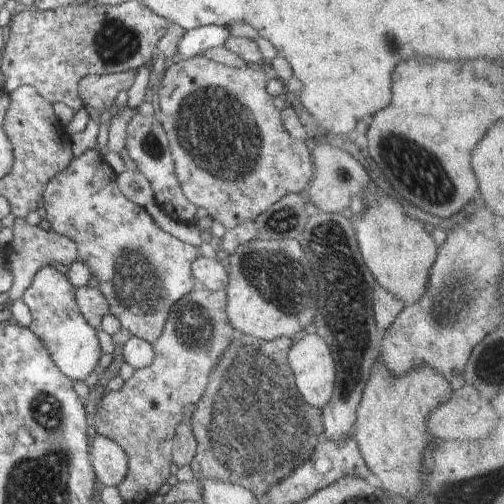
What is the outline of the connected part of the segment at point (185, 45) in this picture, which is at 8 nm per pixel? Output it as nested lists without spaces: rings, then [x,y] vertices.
[[[203,25],[185,32],[178,44],[177,52],[182,58],[186,58],[189,53],[194,58],[202,55],[205,50],[226,44],[230,36],[226,27]]]

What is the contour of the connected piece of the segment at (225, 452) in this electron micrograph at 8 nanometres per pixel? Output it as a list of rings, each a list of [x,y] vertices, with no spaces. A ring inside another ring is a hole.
[[[279,337],[274,342],[258,342],[258,338],[234,338],[230,348],[222,354],[210,372],[206,394],[192,412],[192,432],[197,442],[196,456],[191,463],[193,478],[232,482],[247,488],[262,502],[266,501],[270,486],[278,486],[294,470],[298,470],[316,450],[318,438],[323,436],[322,410],[308,404],[296,388],[296,380],[288,363],[288,352],[294,340]]]

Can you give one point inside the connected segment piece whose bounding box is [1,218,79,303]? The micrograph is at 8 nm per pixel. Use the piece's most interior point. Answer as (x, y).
(32, 248)

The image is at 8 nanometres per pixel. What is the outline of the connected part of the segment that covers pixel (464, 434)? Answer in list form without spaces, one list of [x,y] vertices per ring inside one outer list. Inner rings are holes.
[[[468,382],[453,390],[450,400],[438,406],[426,422],[432,436],[440,440],[482,440],[490,436],[498,420],[492,406],[474,402],[472,410],[468,410],[470,400],[476,398],[476,390]]]

